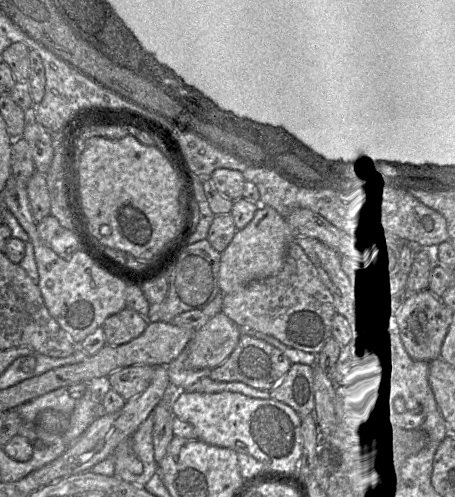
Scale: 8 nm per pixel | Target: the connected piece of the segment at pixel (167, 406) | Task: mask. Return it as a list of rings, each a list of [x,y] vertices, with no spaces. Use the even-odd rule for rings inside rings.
[[[170,382],[161,400],[153,410],[154,425],[152,437],[154,457],[157,464],[165,456],[167,448],[174,437],[173,420],[176,416],[173,411],[173,405],[184,391],[183,387],[178,387]]]

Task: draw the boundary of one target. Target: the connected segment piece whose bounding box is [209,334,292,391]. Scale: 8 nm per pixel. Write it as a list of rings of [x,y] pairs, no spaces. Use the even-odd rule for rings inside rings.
[[[241,334],[239,342],[230,356],[213,368],[209,377],[219,382],[242,382],[259,390],[270,391],[288,372],[291,362],[278,348],[248,334]]]

